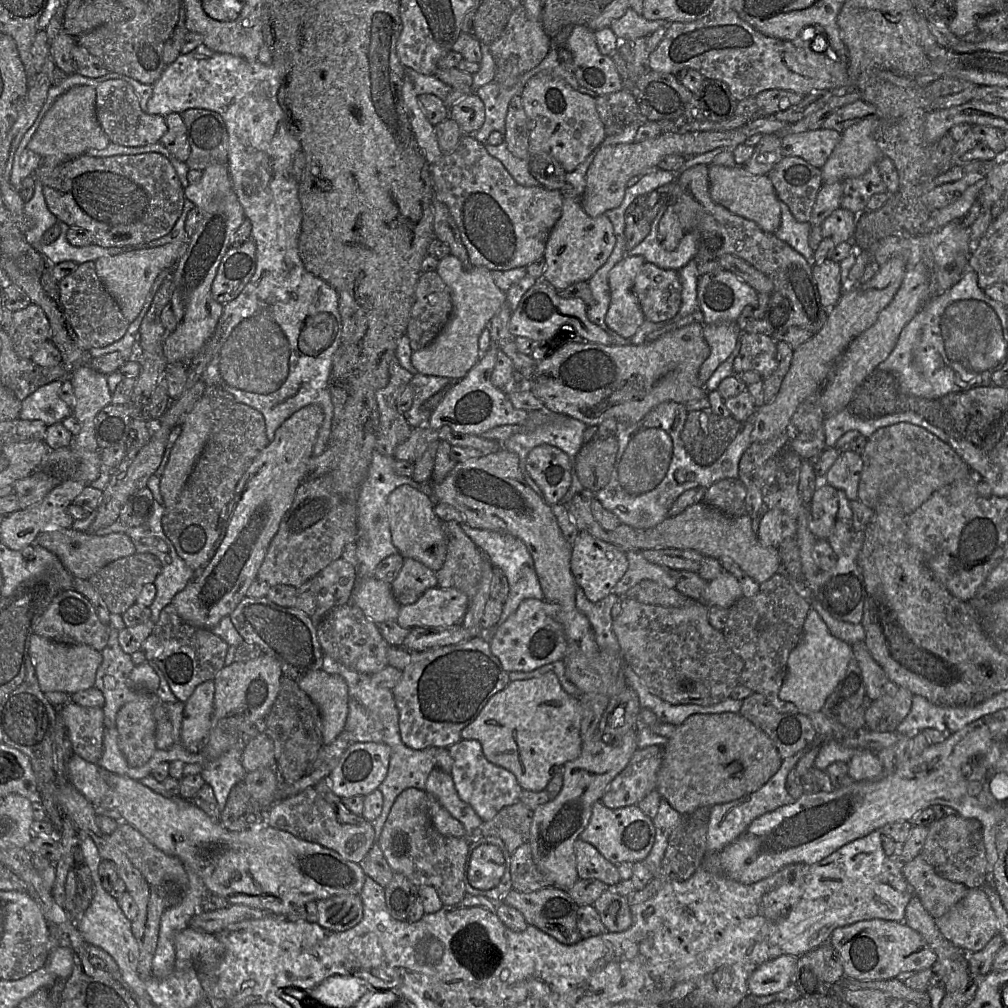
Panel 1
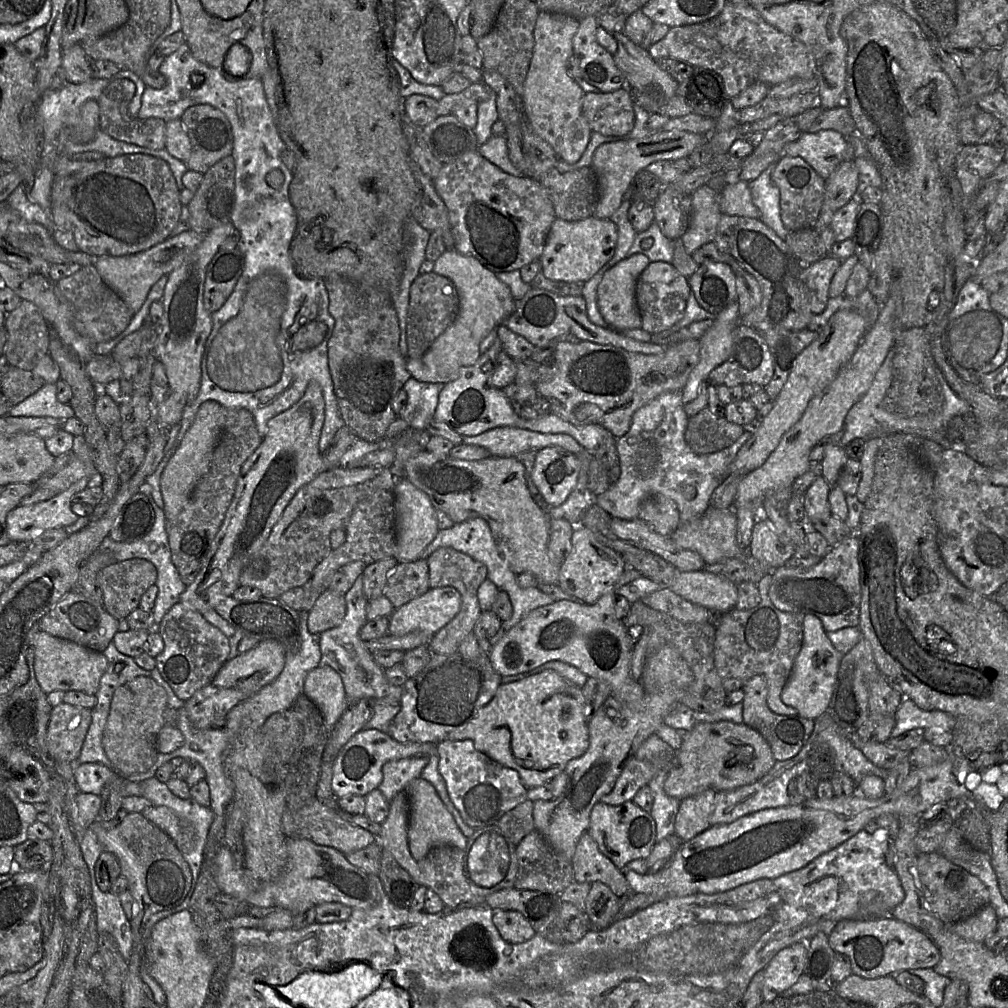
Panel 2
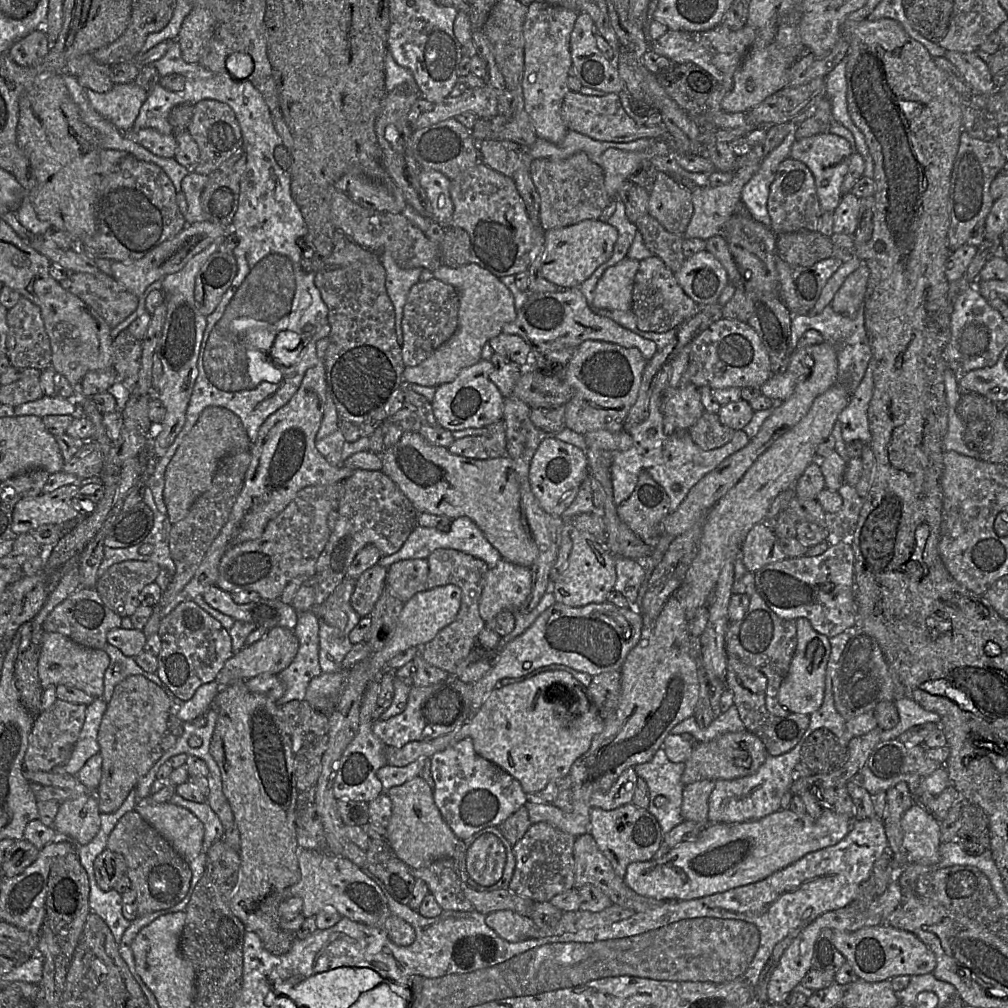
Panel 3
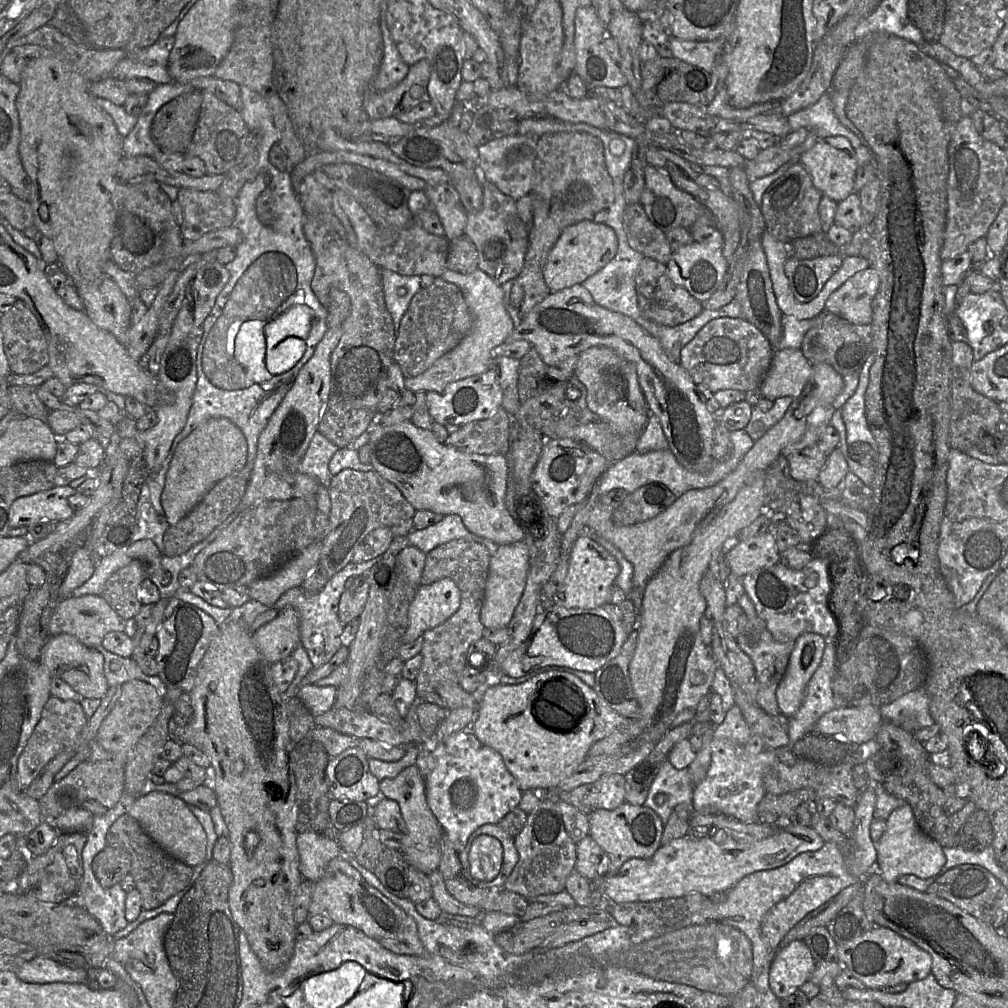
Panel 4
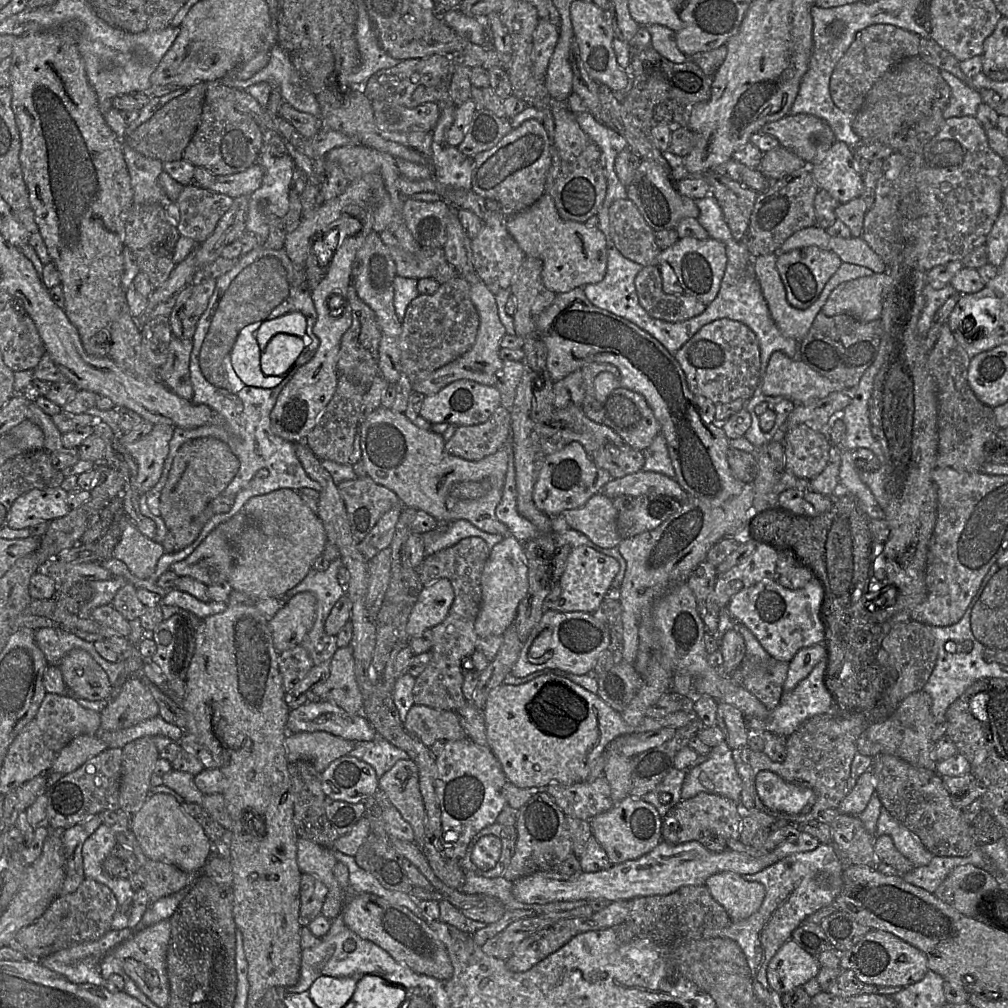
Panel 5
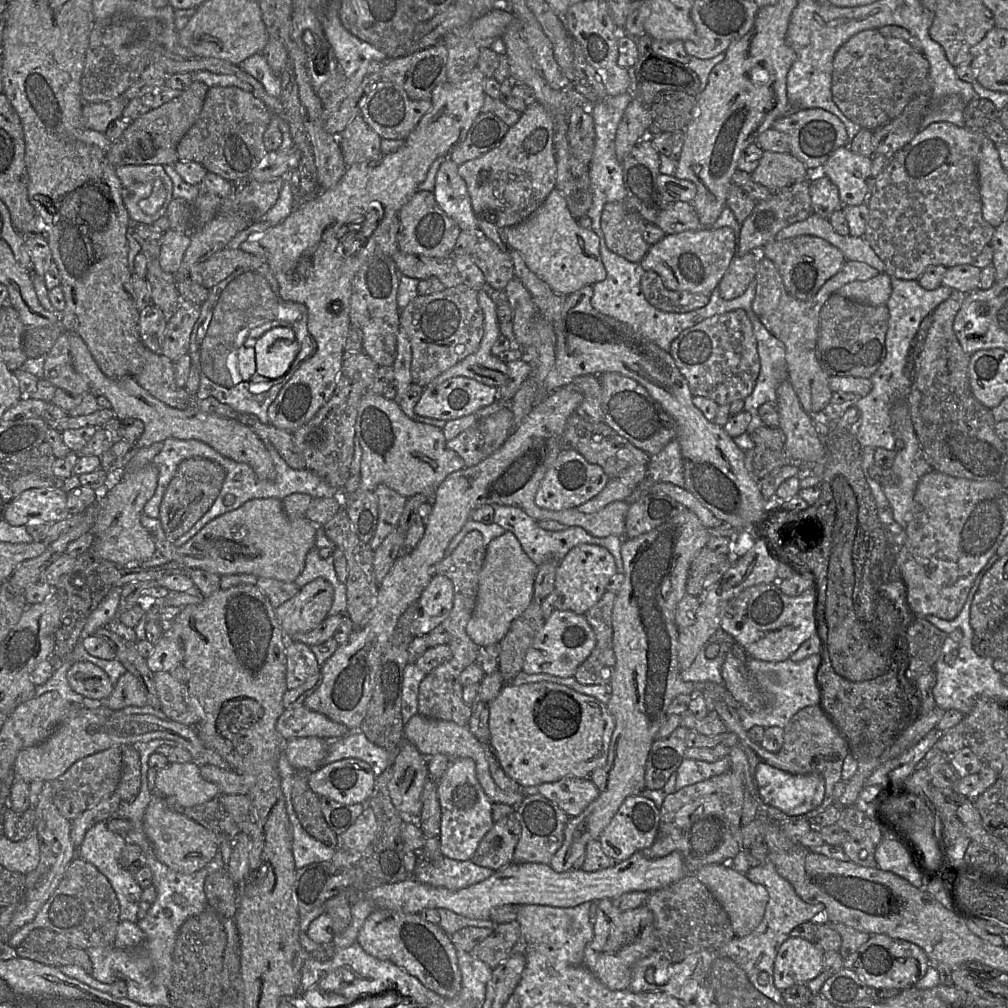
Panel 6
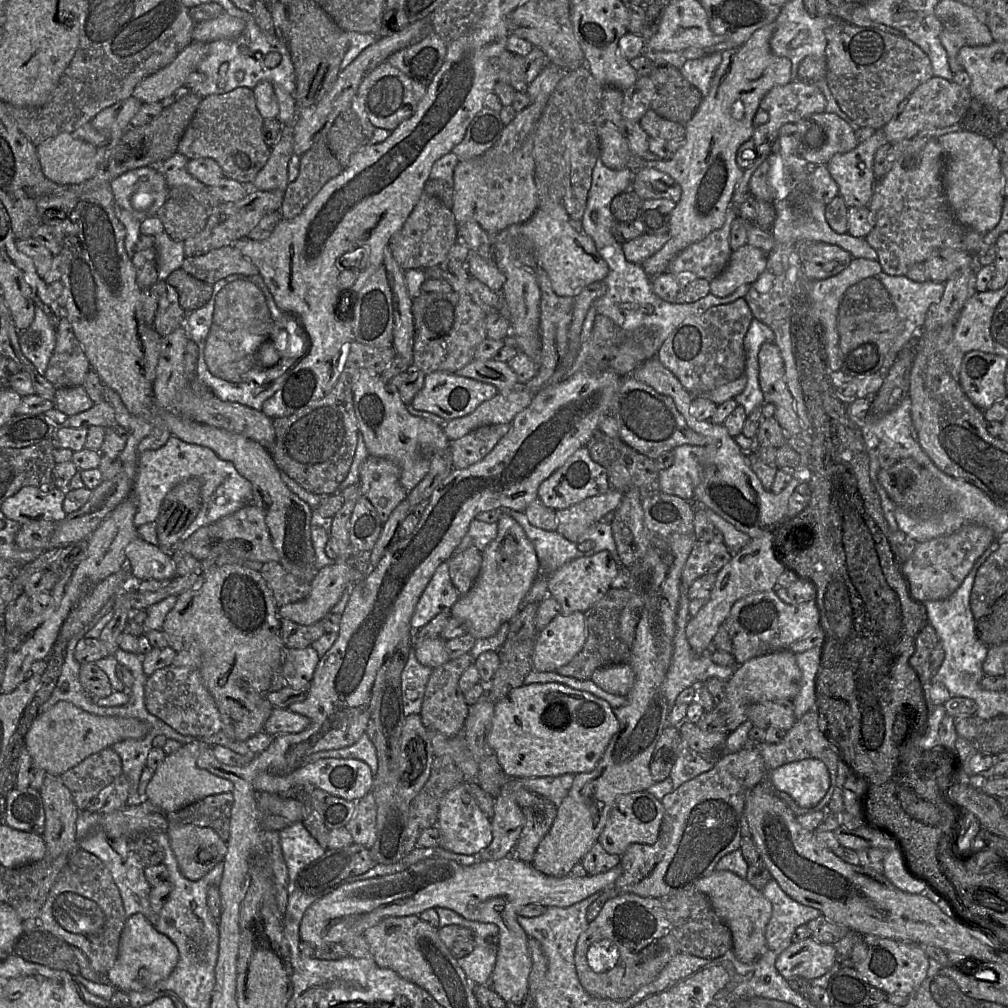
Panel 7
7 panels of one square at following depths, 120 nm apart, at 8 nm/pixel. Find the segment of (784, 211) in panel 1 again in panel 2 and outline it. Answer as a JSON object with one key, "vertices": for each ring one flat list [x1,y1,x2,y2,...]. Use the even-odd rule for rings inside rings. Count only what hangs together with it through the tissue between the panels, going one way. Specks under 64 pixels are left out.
{"vertices":[[776,163,769,165,756,179,748,183,753,204,760,212,760,220,783,241,789,234,780,216,780,193,771,174]]}

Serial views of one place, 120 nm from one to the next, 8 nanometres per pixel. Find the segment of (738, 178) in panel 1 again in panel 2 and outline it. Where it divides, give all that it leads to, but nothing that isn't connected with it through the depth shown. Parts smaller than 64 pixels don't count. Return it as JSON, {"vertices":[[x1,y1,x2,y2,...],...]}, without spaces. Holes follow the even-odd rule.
{"vertices":[[740,181,724,186,719,193,719,204,722,214,760,218,760,212,752,202,748,183,747,181]]}

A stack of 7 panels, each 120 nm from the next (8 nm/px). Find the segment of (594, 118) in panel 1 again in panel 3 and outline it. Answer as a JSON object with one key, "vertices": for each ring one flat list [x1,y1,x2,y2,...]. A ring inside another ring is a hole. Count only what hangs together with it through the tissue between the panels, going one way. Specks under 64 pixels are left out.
{"vertices":[[534,1,528,5,523,28,524,108,537,137,554,144,561,143,568,132,561,117,561,107,564,97,570,91,567,84,568,71,572,66,570,38,578,14,564,7]]}

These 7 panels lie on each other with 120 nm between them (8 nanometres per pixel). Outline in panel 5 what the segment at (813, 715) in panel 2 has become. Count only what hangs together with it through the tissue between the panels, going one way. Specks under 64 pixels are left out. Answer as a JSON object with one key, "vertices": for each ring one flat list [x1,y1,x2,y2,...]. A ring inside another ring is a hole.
{"vertices":[[822,643,801,648,789,662,788,673,783,683,783,691,792,691,824,657,826,657,826,653,825,646]]}

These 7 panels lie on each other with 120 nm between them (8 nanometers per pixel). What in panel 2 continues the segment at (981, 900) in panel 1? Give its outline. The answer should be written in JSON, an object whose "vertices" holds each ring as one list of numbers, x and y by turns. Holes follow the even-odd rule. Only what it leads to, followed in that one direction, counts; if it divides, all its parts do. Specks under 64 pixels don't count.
{"vertices":[[987,904,970,917,952,924,953,931,960,937,982,942,992,935,998,924,999,918,991,904]]}

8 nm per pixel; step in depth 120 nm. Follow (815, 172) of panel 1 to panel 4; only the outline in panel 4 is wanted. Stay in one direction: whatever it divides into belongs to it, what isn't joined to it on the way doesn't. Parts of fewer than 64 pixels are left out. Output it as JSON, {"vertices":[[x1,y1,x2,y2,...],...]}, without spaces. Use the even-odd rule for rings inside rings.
{"vertices":[[800,161,796,162,763,194,760,210,765,220,765,230,785,244,797,238,822,234,818,210,821,197,808,170]]}

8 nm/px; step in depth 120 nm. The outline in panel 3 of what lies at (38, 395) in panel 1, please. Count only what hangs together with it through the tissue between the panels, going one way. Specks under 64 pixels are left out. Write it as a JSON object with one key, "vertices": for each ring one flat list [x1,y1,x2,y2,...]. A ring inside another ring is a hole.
{"vertices":[[59,394,44,395,42,398,14,407,14,416,33,415,43,418,49,415,79,415,79,407,73,399,65,399]]}

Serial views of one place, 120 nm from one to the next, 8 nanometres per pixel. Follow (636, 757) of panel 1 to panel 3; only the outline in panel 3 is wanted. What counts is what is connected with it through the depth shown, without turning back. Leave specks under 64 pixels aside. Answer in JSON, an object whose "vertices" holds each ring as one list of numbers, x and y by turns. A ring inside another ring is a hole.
{"vertices":[[634,768,625,769,607,792,594,792,591,795,590,807,610,811,632,803,637,779]]}

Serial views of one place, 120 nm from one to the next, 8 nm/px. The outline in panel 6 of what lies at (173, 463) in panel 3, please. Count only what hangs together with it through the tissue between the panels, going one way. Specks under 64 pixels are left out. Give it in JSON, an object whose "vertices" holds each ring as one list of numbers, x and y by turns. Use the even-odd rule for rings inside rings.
{"vertices":[[194,457,180,463,160,505,160,521,167,540,174,542,211,508,226,477,225,469,215,461]]}

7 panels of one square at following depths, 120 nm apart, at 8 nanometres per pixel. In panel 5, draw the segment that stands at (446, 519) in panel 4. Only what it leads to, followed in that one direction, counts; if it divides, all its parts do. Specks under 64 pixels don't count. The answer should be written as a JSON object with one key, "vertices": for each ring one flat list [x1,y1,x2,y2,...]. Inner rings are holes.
{"vertices":[[465,519,440,524,437,528,422,534,426,555,431,555,442,549,452,547,467,537,476,536,482,538,490,549,505,539,505,537,500,534,491,534,480,530]]}

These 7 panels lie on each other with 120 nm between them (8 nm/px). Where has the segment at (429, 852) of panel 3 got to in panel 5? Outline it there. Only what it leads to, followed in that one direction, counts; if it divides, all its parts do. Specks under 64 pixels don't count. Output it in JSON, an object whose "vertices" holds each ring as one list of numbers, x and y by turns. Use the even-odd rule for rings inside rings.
{"vertices":[[410,758,401,759,379,778,379,789,413,828,414,842,422,846,425,807,419,787,418,767]]}

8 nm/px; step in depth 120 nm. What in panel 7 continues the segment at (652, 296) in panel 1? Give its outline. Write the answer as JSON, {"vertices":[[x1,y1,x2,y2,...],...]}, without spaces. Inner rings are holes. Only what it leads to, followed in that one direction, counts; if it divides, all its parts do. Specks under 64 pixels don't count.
{"vertices":[[664,272,651,277,651,284,659,298,673,304,693,303,710,294,710,281,690,272]]}

